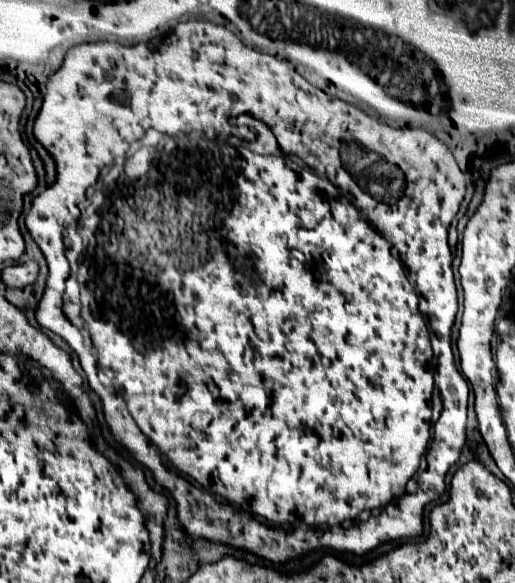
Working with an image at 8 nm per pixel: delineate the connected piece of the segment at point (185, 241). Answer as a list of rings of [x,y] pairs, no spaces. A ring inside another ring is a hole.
[[[188,21],[188,23],[178,23],[178,25],[176,25],[176,27],[174,27],[174,29],[172,29],[172,31],[170,31],[170,33],[168,33],[168,37],[166,37],[166,39],[164,39],[164,41],[162,41],[162,45],[160,45],[160,47],[158,47],[158,49],[150,49],[150,47],[148,47],[148,45],[146,45],[146,43],[136,43],[136,45],[130,45],[130,47],[124,47],[124,45],[120,45],[120,43],[114,43],[114,41],[98,41],[98,43],[86,43],[86,45],[76,45],[76,47],[72,47],[72,49],[70,49],[70,51],[68,51],[68,55],[66,55],[66,61],[64,61],[64,65],[62,65],[62,67],[60,67],[60,69],[58,69],[58,71],[56,71],[56,73],[54,73],[54,75],[50,75],[50,77],[48,77],[48,83],[46,83],[46,93],[44,93],[44,101],[42,101],[42,109],[40,109],[40,113],[38,113],[38,117],[36,117],[36,119],[34,119],[34,129],[32,129],[32,133],[34,133],[34,137],[36,137],[36,141],[38,141],[38,143],[40,143],[40,145],[42,145],[42,147],[44,147],[44,149],[46,149],[46,151],[48,151],[48,153],[50,153],[50,155],[52,155],[52,159],[54,159],[54,163],[56,163],[56,181],[54,181],[54,185],[50,185],[50,187],[46,187],[46,191],[42,191],[42,193],[40,193],[40,195],[36,195],[36,197],[34,197],[34,201],[32,201],[32,207],[30,207],[30,213],[28,213],[28,215],[26,215],[26,219],[24,219],[24,223],[26,223],[26,229],[28,229],[28,233],[30,233],[30,235],[32,235],[32,239],[34,239],[34,241],[36,241],[36,245],[38,245],[38,247],[40,247],[40,251],[42,251],[42,255],[44,255],[44,257],[46,257],[46,263],[48,263],[48,279],[46,279],[46,289],[44,289],[44,295],[42,295],[42,299],[40,299],[40,303],[38,303],[38,307],[36,307],[36,321],[38,321],[38,325],[40,325],[40,327],[44,327],[44,329],[50,329],[50,331],[52,331],[52,333],[56,333],[56,335],[60,335],[60,337],[62,337],[62,339],[64,339],[64,341],[66,341],[66,343],[68,343],[68,345],[70,345],[70,347],[72,347],[72,349],[74,349],[74,351],[76,351],[76,353],[78,353],[78,351],[80,351],[80,349],[84,349],[84,333],[83,333],[83,331],[86,331],[86,332],[87,332],[87,331],[88,331],[88,333],[90,333],[90,339],[92,339],[92,343],[94,343],[94,347],[96,347],[96,351],[98,351],[98,357],[82,357],[82,359],[81,359],[81,357],[80,357],[80,364],[81,364],[81,366],[82,366],[82,369],[83,369],[83,370],[84,370],[84,372],[85,372],[85,374],[88,374],[88,375],[90,375],[90,374],[94,374],[94,377],[92,377],[92,385],[90,385],[90,389],[92,389],[92,391],[94,391],[94,393],[96,393],[96,395],[98,395],[98,397],[100,397],[100,401],[102,401],[102,409],[104,409],[104,419],[106,419],[106,423],[108,423],[108,427],[110,427],[110,433],[112,433],[112,437],[114,437],[114,439],[116,439],[116,441],[118,441],[118,443],[120,443],[120,445],[122,445],[122,447],[124,447],[124,449],[126,449],[126,451],[128,451],[128,453],[130,453],[130,455],[132,455],[132,457],[134,457],[134,459],[136,459],[136,461],[140,461],[140,463],[142,463],[142,465],[146,465],[146,467],[148,467],[148,469],[150,469],[150,471],[152,471],[152,475],[154,475],[154,481],[156,481],[156,483],[158,483],[158,485],[160,485],[160,487],[164,487],[164,489],[168,489],[168,491],[170,491],[170,495],[172,495],[172,497],[174,497],[174,501],[176,501],[176,511],[178,511],[178,521],[180,521],[180,525],[182,525],[182,529],[184,529],[184,531],[186,531],[186,535],[190,535],[190,539],[208,539],[208,541],[212,541],[212,543],[224,543],[224,545],[230,545],[230,547],[234,547],[234,549],[242,549],[242,551],[248,551],[248,553],[252,553],[252,555],[256,555],[256,557],[262,557],[262,559],[266,559],[266,561],[272,561],[272,563],[286,563],[286,561],[292,561],[292,559],[300,559],[300,557],[306,557],[306,555],[310,555],[310,553],[312,553],[312,551],[314,551],[314,549],[322,549],[322,547],[330,547],[330,549],[336,549],[336,551],[340,551],[340,553],[352,553],[352,555],[366,555],[366,553],[370,553],[370,551],[372,551],[372,549],[376,549],[376,547],[378,547],[378,545],[384,545],[384,543],[388,543],[388,541],[396,541],[396,539],[402,539],[402,537],[420,537],[420,535],[422,535],[422,533],[424,533],[424,507],[426,507],[426,505],[428,505],[428,503],[430,503],[430,501],[436,501],[436,499],[438,499],[438,497],[440,497],[440,495],[442,495],[442,493],[444,493],[444,487],[446,487],[446,483],[444,483],[444,477],[446,477],[446,473],[448,473],[448,469],[450,469],[450,467],[452,467],[452,465],[454,465],[454,463],[456,463],[456,461],[458,461],[458,459],[460,459],[460,453],[462,453],[462,447],[464,447],[464,443],[466,443],[466,405],[468,405],[468,383],[466,383],[466,381],[464,381],[464,377],[462,377],[462,375],[460,375],[460,371],[458,371],[458,367],[456,367],[456,361],[454,361],[454,355],[452,355],[452,347],[450,347],[450,335],[452,335],[452,327],[454,327],[454,321],[456,321],[456,311],[458,311],[458,301],[456,301],[456,287],[454,287],[454,274],[453,274],[453,272],[452,272],[452,261],[453,261],[453,255],[452,255],[452,252],[451,252],[451,250],[450,250],[450,247],[449,247],[449,244],[448,244],[448,229],[449,229],[449,227],[450,227],[450,223],[452,223],[452,219],[454,219],[454,215],[456,215],[456,214],[457,214],[457,213],[458,213],[458,211],[459,211],[459,209],[460,209],[460,203],[462,203],[462,199],[464,199],[464,193],[466,193],[466,181],[464,181],[464,173],[462,173],[462,171],[460,171],[460,167],[458,167],[458,163],[456,163],[456,159],[454,159],[454,155],[452,155],[452,153],[450,153],[450,149],[448,149],[448,147],[446,147],[446,145],[444,145],[444,143],[442,143],[442,141],[440,141],[440,139],[438,139],[438,138],[437,138],[437,137],[435,137],[435,136],[434,136],[434,135],[432,135],[432,133],[428,133],[428,131],[424,131],[424,129],[392,129],[392,127],[388,127],[388,125],[384,125],[384,123],[380,123],[380,121],[376,121],[376,119],[372,119],[372,117],[368,117],[368,115],[366,115],[366,113],[364,113],[364,111],[360,111],[360,109],[358,109],[358,107],[354,107],[354,105],[350,105],[350,103],[344,103],[344,101],[340,101],[340,99],[336,99],[336,97],[332,97],[332,95],[328,95],[328,93],[324,93],[324,91],[322,91],[322,89],[318,89],[318,87],[314,87],[314,85],[310,85],[310,83],[308,83],[308,81],[306,81],[306,79],[304,79],[304,77],[302,77],[302,75],[298,75],[298,73],[296,73],[296,71],[294,71],[294,69],[292,69],[292,67],[288,67],[288,65],[286,65],[286,63],[282,63],[282,61],[278,61],[278,59],[274,59],[274,57],[270,57],[270,55],[266,55],[266,53],[260,53],[260,51],[256,51],[256,49],[250,49],[250,47],[246,47],[246,45],[244,45],[244,43],[242,43],[242,41],[240,41],[240,39],[238,39],[238,37],[236,37],[236,35],[234,35],[234,33],[230,33],[230,31],[228,31],[228,29],[226,29],[226,27],[220,27],[220,25],[214,25],[214,23],[208,23],[208,21]],[[240,113],[250,113],[250,115],[252,115],[252,117],[254,117],[254,119],[258,119],[258,121],[262,121],[262,123],[266,123],[266,125],[268,125],[268,127],[270,127],[270,131],[272,131],[272,133],[274,133],[274,135],[276,135],[276,139],[278,139],[278,145],[280,145],[280,147],[282,147],[282,149],[284,149],[284,151],[286,151],[286,153],[288,153],[288,151],[292,151],[292,153],[294,153],[294,155],[298,155],[298,157],[300,157],[300,159],[302,159],[302,161],[304,161],[304,163],[308,163],[308,165],[310,165],[310,167],[308,167],[308,165],[304,165],[304,163],[302,163],[302,165],[298,165],[298,163],[294,163],[294,161],[292,161],[292,159],[288,159],[288,157],[272,157],[272,155],[258,155],[258,153],[252,153],[252,151],[250,151],[250,149],[244,149],[244,147],[240,147],[240,145],[232,145],[232,143],[228,143],[228,141],[226,141],[226,139],[227,139],[227,138],[229,138],[229,137],[231,137],[231,136],[233,136],[233,135],[234,135],[234,129],[236,129],[236,127],[234,127],[234,125],[230,125],[230,123],[229,123],[229,119],[230,119],[230,118],[231,118],[231,117],[234,117],[234,115],[240,115]],[[344,141],[349,141],[349,142],[353,142],[353,143],[354,143],[354,145],[356,145],[356,151],[362,151],[362,157],[364,157],[364,165],[372,165],[372,169],[374,169],[374,179],[376,179],[376,181],[378,181],[378,183],[380,183],[380,185],[382,185],[382,187],[390,187],[390,191],[380,191],[380,193],[378,193],[378,191],[374,191],[374,193],[376,193],[376,197],[374,197],[374,199],[382,199],[382,203],[374,203],[374,199],[370,199],[370,195],[352,195],[352,199],[354,199],[354,203],[356,203],[356,205],[358,205],[358,207],[360,207],[360,211],[358,211],[358,209],[356,209],[356,207],[354,207],[354,203],[352,203],[352,199],[350,199],[350,197],[348,197],[348,195],[342,195],[342,193],[340,193],[340,189],[338,189],[338,187],[336,187],[336,185],[334,185],[334,183],[330,183],[330,181],[336,181],[336,183],[338,183],[338,155],[340,155],[340,153],[342,153],[342,142],[344,142]],[[317,164],[318,164],[318,173],[324,173],[324,175],[326,175],[326,177],[328,177],[328,179],[330,179],[330,181],[328,181],[328,179],[326,179],[326,177],[320,177],[320,175],[316,175],[316,173],[314,173],[314,170],[315,170],[315,165],[317,165]],[[100,169],[102,169],[102,170],[101,170],[101,178],[100,178],[100,179],[101,179],[101,183],[102,183],[102,187],[101,187],[101,189],[100,189],[100,193],[96,193],[96,197],[94,197],[94,199],[92,199],[92,205],[94,205],[94,209],[96,209],[96,217],[90,217],[90,219],[86,219],[86,221],[84,221],[84,223],[82,223],[82,227],[80,227],[80,233],[82,233],[82,238],[81,238],[81,237],[80,237],[80,236],[79,236],[79,234],[78,234],[78,233],[77,233],[77,232],[74,232],[74,230],[77,230],[77,229],[76,229],[76,228],[75,228],[75,227],[73,227],[73,226],[69,226],[69,227],[68,227],[68,225],[70,225],[70,223],[76,223],[76,205],[78,205],[78,203],[80,203],[80,201],[84,201],[84,197],[86,197],[86,189],[88,189],[88,187],[90,187],[90,183],[96,183],[96,179],[98,179],[98,175],[100,175]],[[402,173],[404,173],[404,175],[406,175],[406,195],[402,195],[402,201],[400,201],[400,203],[394,203],[394,207],[386,207],[386,203],[390,203],[390,199],[398,199],[398,195],[394,195],[394,191],[400,191],[400,179],[402,179]],[[142,209],[144,209],[144,211],[146,211],[146,209],[148,209],[148,213],[150,213],[150,215],[148,215],[148,213],[146,213],[146,217],[144,217],[144,215],[142,215],[142,219],[138,219],[138,217],[132,217],[132,215],[138,215],[138,211],[142,211]],[[370,223],[374,223],[374,227],[376,227],[376,229],[378,229],[378,231],[380,231],[380,233],[382,233],[382,235],[384,235],[384,237],[386,237],[386,239],[388,239],[388,241],[390,241],[390,243],[392,243],[392,245],[394,245],[394,247],[396,247],[396,249],[398,249],[398,253],[400,253],[400,259],[402,259],[402,261],[404,261],[404,265],[406,265],[406,267],[408,267],[408,271],[412,271],[412,273],[414,273],[414,275],[416,275],[416,287],[412,287],[412,285],[410,285],[410,281],[408,281],[408,277],[406,277],[406,273],[404,273],[404,265],[402,265],[402,261],[400,261],[400,259],[396,259],[396,257],[394,257],[394,255],[392,255],[392,253],[390,253],[390,243],[386,243],[386,239],[382,239],[382,235],[378,235],[378,231],[374,231],[374,227],[372,227],[372,225],[370,225]],[[64,237],[65,237],[65,238],[66,238],[66,239],[67,239],[67,240],[68,240],[68,241],[69,241],[69,246],[68,246],[68,247],[67,247],[67,249],[66,249],[66,255],[64,255]],[[174,325],[176,325],[176,329],[182,329],[182,335],[178,335],[178,339],[174,339],[174,337],[168,337],[168,335],[172,335],[172,333],[174,333],[174,331],[170,331],[170,327],[174,327]],[[434,355],[436,355],[436,361],[438,361],[438,365],[436,365],[436,383],[438,383],[438,387],[440,387],[440,395],[442,395],[442,403],[444,403],[444,411],[442,411],[442,415],[440,415],[440,419],[438,419],[438,421],[436,421],[436,423],[434,423],[434,439],[432,439],[432,443],[430,443],[430,451],[428,451],[428,455],[426,455],[426,461],[428,461],[428,463],[426,463],[426,469],[424,469],[424,473],[420,473],[420,487],[418,487],[418,491],[416,491],[416,493],[414,493],[414,495],[404,495],[404,489],[406,489],[406,483],[408,483],[408,481],[410,481],[410,479],[412,479],[412,477],[414,477],[414,475],[416,475],[416,473],[418,473],[418,469],[420,469],[420,459],[422,459],[422,455],[424,455],[424,453],[426,453],[426,447],[428,447],[428,439],[430,439],[430,421],[432,421],[432,409],[430,409],[430,401],[432,401],[432,391],[434,391],[434,367],[430,367],[430,363],[432,363],[432,359],[434,359]],[[198,359],[214,359],[214,363],[198,363]],[[162,455],[164,455],[164,457],[166,457],[166,459],[168,459],[168,463],[170,463],[170,465],[172,465],[172,469],[176,469],[176,471],[180,471],[180,473],[184,473],[184,475],[186,475],[186,477],[190,477],[190,479],[194,479],[194,481],[196,481],[196,483],[198,483],[198,485],[200,485],[200,487],[194,487],[194,483],[190,483],[190,481],[188,481],[188,479],[186,479],[186,477],[180,477],[180,475],[178,475],[178,473],[176,473],[176,471],[170,471],[170,467],[168,467],[168,463],[166,463],[166,459],[164,459],[164,457],[162,457]],[[400,495],[402,495],[402,499],[400,499],[400,503],[398,503],[398,505],[394,505],[394,503],[392,503],[392,499],[396,499],[396,497],[400,497]],[[380,507],[386,507],[386,509],[384,509],[384,511],[382,511],[382,515],[378,515],[378,517],[372,517],[372,519],[368,519],[368,521],[356,521],[356,525],[354,525],[354,527],[350,527],[350,529],[344,529],[344,527],[340,527],[340,525],[344,525],[344,523],[348,523],[348,521],[354,521],[354,519],[356,519],[356,517],[358,517],[358,515],[360,515],[360,513],[362,513],[362,511],[372,511],[372,509],[380,509]],[[248,513],[252,513],[252,515],[256,515],[256,517],[262,517],[262,519],[266,519],[266,521],[270,521],[270,525],[296,525],[296,523],[304,523],[304,525],[310,525],[310,527],[318,527],[318,529],[312,529],[312,531],[304,531],[304,529],[288,529],[288,531],[280,531],[280,529],[274,529],[274,527],[272,527],[272,529],[270,529],[270,525],[268,525],[268,523],[266,523],[266,521],[260,521],[260,519],[256,519],[256,517],[252,517],[252,515],[248,515]]]

